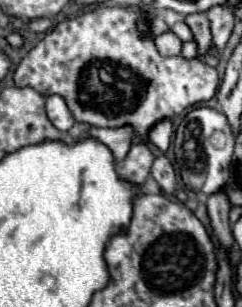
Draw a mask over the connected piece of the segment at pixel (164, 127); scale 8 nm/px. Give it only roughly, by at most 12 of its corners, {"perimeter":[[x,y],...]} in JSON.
{"perimeter":[[161,120],[149,130],[149,140],[167,150],[171,142],[171,120]]}

